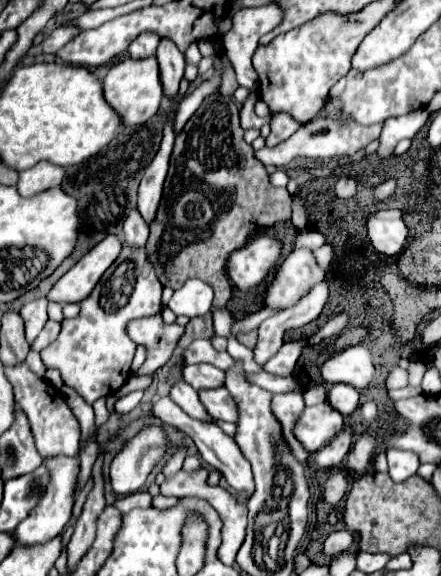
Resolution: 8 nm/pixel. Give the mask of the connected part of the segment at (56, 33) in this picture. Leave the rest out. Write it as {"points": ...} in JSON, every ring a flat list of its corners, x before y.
{"points":[[58,27,52,31,52,35,48,39,44,39,44,53,56,53,64,43,68,43,74,35,78,35,80,31,76,27]]}

